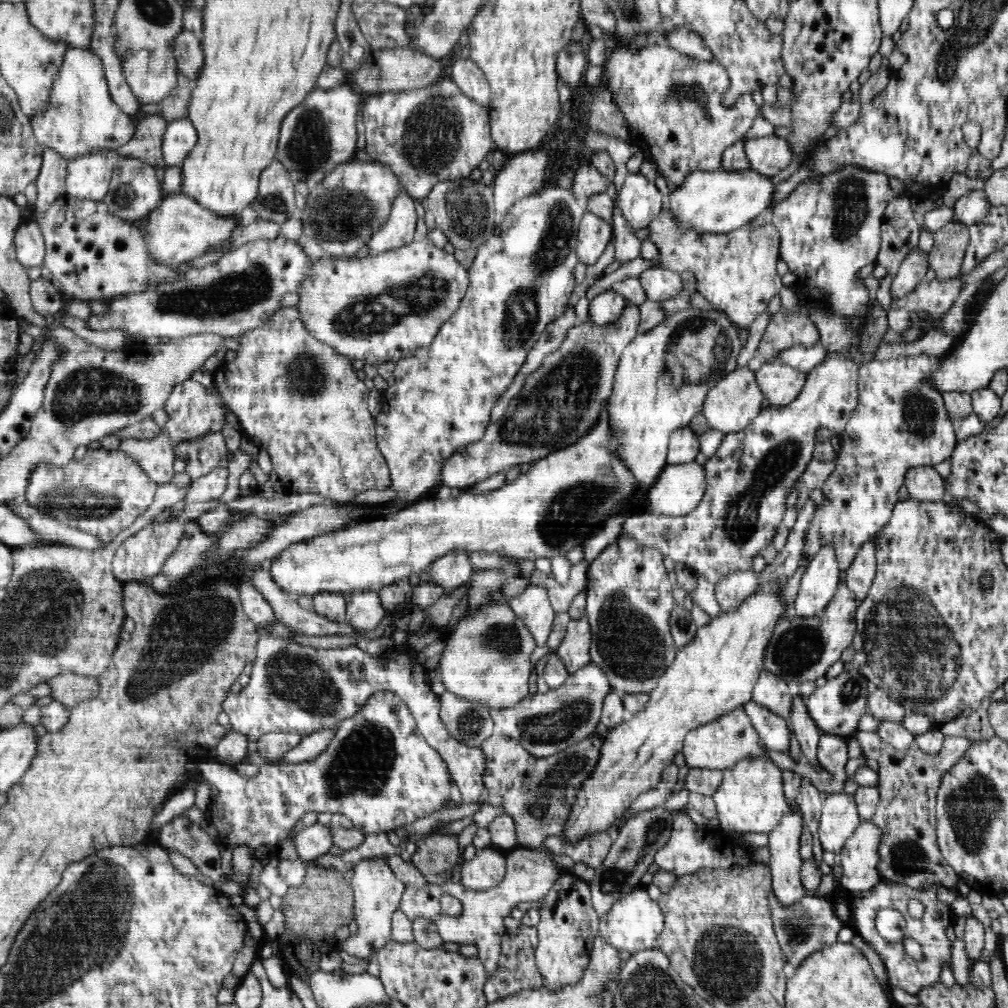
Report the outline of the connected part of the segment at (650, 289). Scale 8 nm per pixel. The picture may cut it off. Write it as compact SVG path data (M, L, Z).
M659 266L643 270L639 276L646 299L666 301L675 298L682 289L680 273Z

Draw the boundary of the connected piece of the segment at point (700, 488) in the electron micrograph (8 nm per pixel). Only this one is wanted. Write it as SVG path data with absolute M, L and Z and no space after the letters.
M695 460L686 464L667 464L658 480L645 491L643 506L658 515L686 516L700 504L705 490L704 465Z

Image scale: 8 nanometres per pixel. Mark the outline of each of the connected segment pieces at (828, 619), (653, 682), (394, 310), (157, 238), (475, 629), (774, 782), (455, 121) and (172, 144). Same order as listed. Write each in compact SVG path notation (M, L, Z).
M838 579L834 598L818 615L805 619L796 614L795 606L788 608L786 616L776 622L772 630L768 641L770 644L764 656L764 670L776 675L791 688L803 682L821 682L826 679L828 668L841 661L842 652L853 644L857 629L857 606L858 602L853 598L846 579Z
M622 535L588 565L585 617L591 628L590 659L606 674L611 689L620 694L652 693L679 652L674 645L669 623L675 604L673 586L668 581L662 556L658 548L647 547L636 543L636 539L628 535Z
M427 237L420 242L416 240L416 242L406 244L402 248L392 249L377 255L364 256L363 258L354 256L348 256L348 259L343 260L340 257L318 258L318 260L313 260L309 268L309 275L296 290L298 291L298 297L300 297L300 302L297 305L298 313L302 313L302 318L304 318L309 332L314 337L325 341L325 344L333 345L333 348L336 348L342 356L349 356L351 360L364 360L365 364L373 364L377 367L386 362L395 363L397 360L413 354L419 348L428 346L438 334L440 327L458 310L462 298L464 298L469 288L469 269L464 268L454 256L455 253L450 254L446 250L436 247Z
M177 194L165 197L158 207L152 209L147 215L148 218L144 220L144 228L148 230L148 236L144 236L146 250L150 251L151 258L156 259L156 262L173 267L210 252L212 246L228 242L231 234L235 234L236 228L239 226L238 219L220 218L218 215L212 215L196 200Z
M488 603L477 611L460 619L444 638L446 650L440 658L437 671L446 691L470 702L482 704L486 709L510 709L516 707L529 694L529 677L532 669L532 653L537 647L533 634L524 621L510 608L510 604Z
M748 756L723 771L723 780L713 799L720 826L733 832L772 832L789 804L783 788L783 771L767 756Z
M448 76L411 93L370 94L364 98L362 112L367 155L389 167L414 200L423 201L440 182L467 179L495 148L488 106L470 100Z
M187 117L167 124L162 140L162 158L166 167L179 166L198 140L198 131Z

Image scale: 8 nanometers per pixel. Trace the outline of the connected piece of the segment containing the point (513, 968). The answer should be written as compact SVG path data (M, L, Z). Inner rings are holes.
M522 925L517 930L507 930L502 937L501 954L494 976L490 976L500 999L508 998L520 991L542 987L543 976L535 960L535 948L538 946L537 928Z

